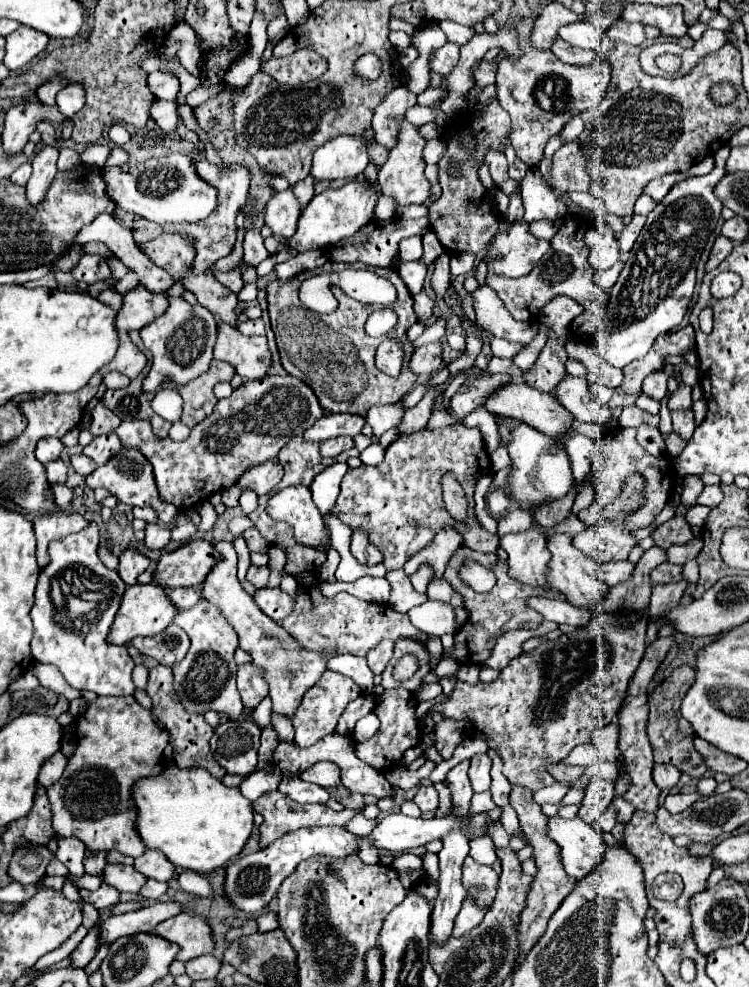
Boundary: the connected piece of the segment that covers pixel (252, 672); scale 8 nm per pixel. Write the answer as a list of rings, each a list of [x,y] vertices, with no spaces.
[[[253,662],[241,664],[237,670],[237,688],[241,692],[243,706],[255,708],[263,696],[269,694],[269,684],[265,680],[265,672],[257,668]]]

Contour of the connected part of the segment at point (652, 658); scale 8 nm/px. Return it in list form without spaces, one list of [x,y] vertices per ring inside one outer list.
[[[657,638],[655,642],[651,642],[645,650],[645,656],[633,676],[633,680],[629,682],[629,692],[625,698],[625,708],[621,708],[619,712],[619,750],[627,762],[627,772],[631,776],[631,788],[625,792],[625,800],[629,800],[637,810],[643,812],[657,812],[657,800],[661,790],[655,786],[653,778],[651,778],[651,770],[653,770],[653,754],[651,754],[651,744],[647,738],[647,714],[649,714],[649,706],[647,706],[647,688],[649,682],[653,680],[653,674],[659,666],[659,662],[665,658],[665,654],[669,652],[669,648],[673,646],[673,638]]]

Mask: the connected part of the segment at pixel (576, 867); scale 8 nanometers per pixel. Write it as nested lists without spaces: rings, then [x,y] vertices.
[[[549,818],[547,834],[559,844],[565,872],[577,882],[599,866],[607,850],[601,834],[577,818]]]

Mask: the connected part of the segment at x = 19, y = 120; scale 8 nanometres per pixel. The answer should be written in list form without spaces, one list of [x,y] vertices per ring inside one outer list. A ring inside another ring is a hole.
[[[23,102],[13,104],[5,112],[5,130],[1,134],[3,148],[9,154],[17,154],[23,150],[23,146],[29,140],[29,134],[35,132],[35,126],[39,122],[53,122],[63,124],[69,120],[63,114],[59,114],[57,106],[47,106],[41,102]]]

